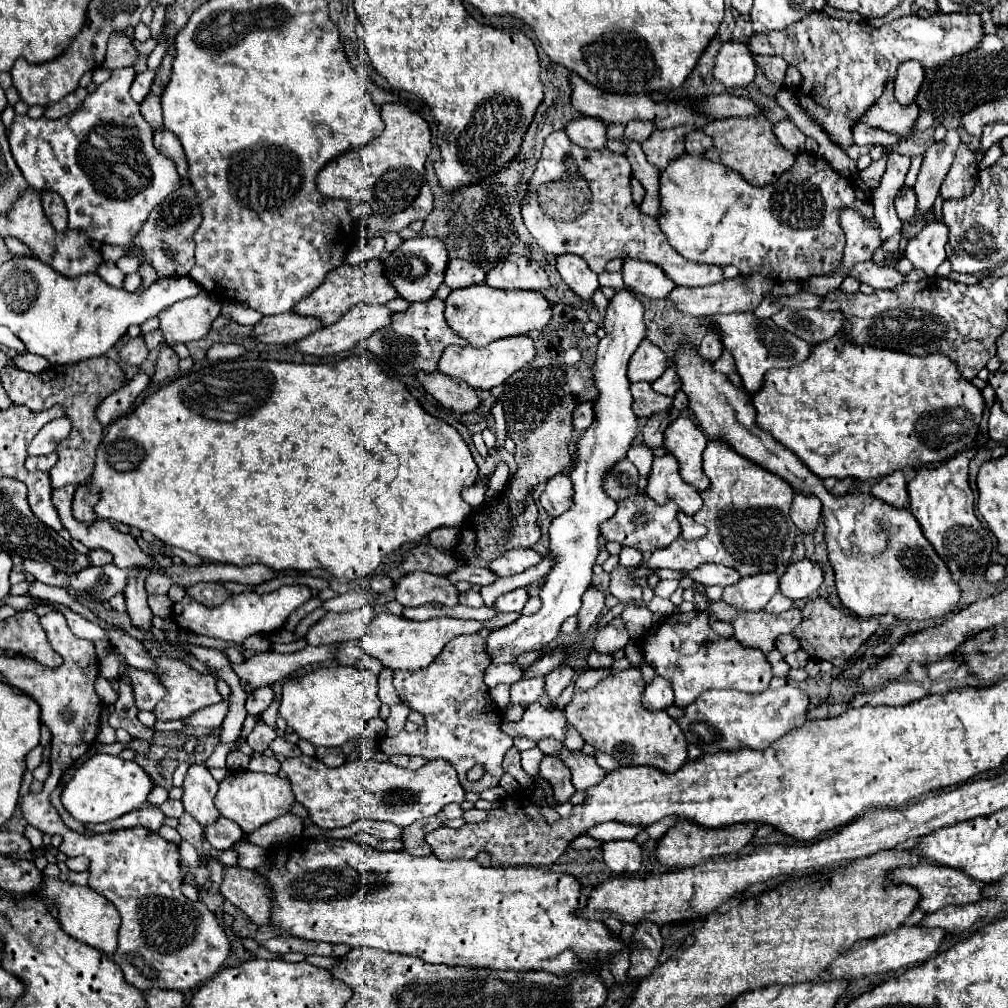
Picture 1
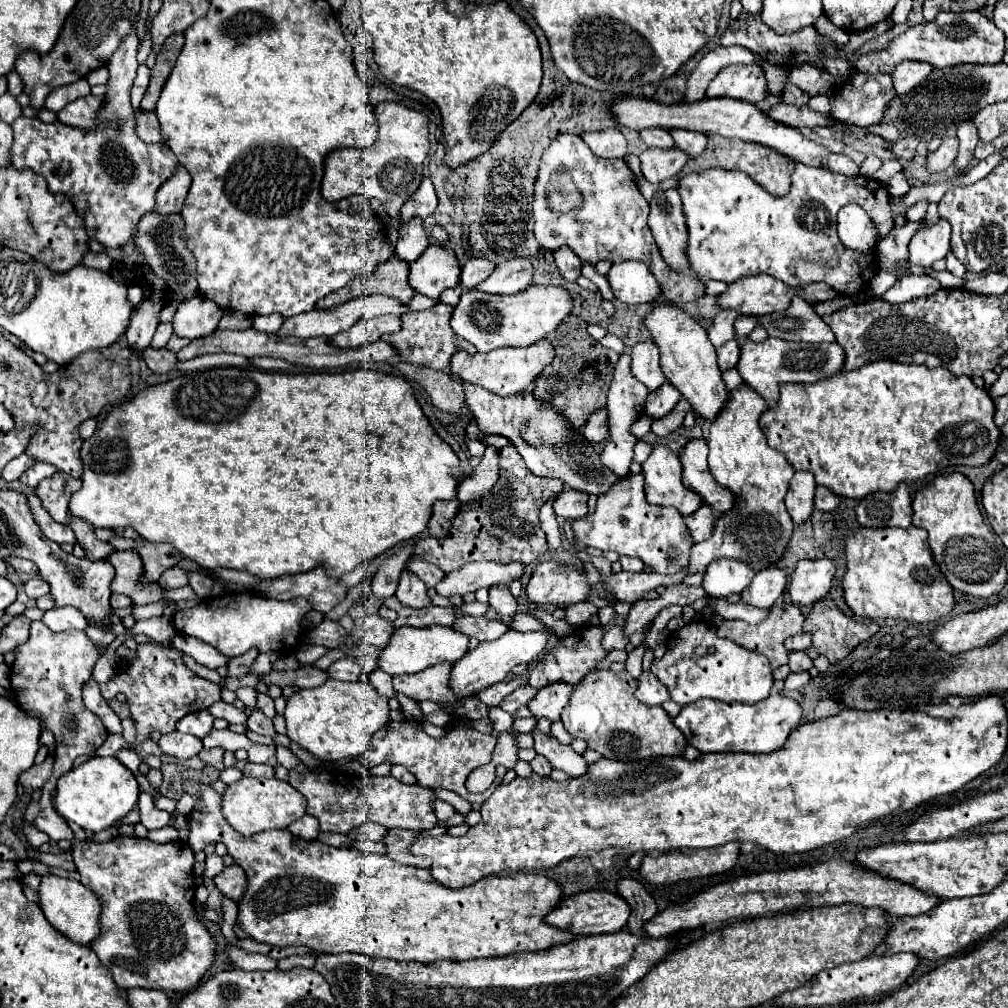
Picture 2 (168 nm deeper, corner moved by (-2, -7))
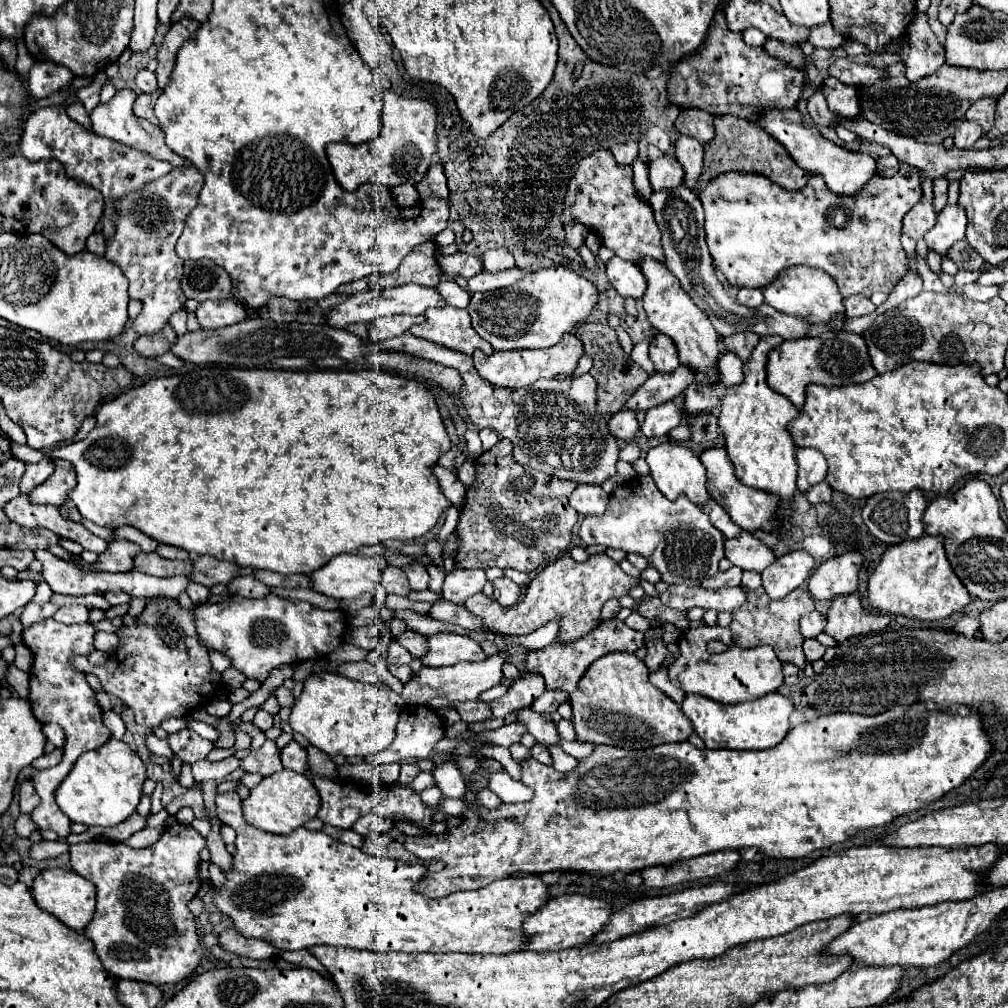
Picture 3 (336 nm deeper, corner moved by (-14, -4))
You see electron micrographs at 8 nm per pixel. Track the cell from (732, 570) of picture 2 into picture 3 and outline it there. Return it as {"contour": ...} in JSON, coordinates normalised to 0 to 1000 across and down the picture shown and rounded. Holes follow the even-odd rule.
{"contour":[[[736,528],[730,534],[720,536],[720,554],[726,558],[726,562],[732,562],[736,567],[758,567],[768,558],[768,548],[748,534],[744,528]]]}

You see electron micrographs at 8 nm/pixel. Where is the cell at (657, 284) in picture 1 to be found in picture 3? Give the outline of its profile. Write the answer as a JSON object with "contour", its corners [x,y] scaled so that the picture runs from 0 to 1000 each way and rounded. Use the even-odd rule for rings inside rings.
{"contour":[[[609,254],[603,262],[601,262],[601,272],[605,282],[611,286],[611,290],[615,294],[627,294],[627,296],[637,296],[641,290],[641,276],[635,268],[635,264],[631,264],[629,260],[617,258],[613,254]]]}

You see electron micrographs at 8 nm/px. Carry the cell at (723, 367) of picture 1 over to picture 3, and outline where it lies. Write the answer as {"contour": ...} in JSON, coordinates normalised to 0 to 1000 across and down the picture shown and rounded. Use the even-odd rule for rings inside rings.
{"contour":[[[736,329],[736,331],[726,331],[726,333],[720,333],[716,339],[718,339],[718,345],[720,347],[726,347],[736,359],[740,359],[744,353],[746,353],[746,347],[750,345],[750,339],[752,339],[752,331],[746,331],[746,329]]]}

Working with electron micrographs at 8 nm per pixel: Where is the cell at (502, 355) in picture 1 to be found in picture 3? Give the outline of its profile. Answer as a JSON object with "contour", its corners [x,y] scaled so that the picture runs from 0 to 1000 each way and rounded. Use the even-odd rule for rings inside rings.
{"contour":[[[562,331],[554,343],[546,343],[546,345],[538,345],[538,347],[506,347],[506,349],[490,349],[486,353],[482,353],[478,347],[472,347],[468,351],[470,355],[470,363],[476,369],[476,373],[480,373],[484,379],[488,379],[490,383],[496,385],[506,385],[506,387],[516,387],[520,383],[528,383],[532,377],[536,375],[550,375],[554,371],[565,371],[569,369],[569,365],[573,363],[575,353],[579,351],[579,343],[577,339],[567,333]]]}

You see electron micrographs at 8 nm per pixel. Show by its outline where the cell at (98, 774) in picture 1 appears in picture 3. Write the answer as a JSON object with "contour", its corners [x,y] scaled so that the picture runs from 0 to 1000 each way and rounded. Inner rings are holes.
{"contour":[[[109,732],[103,740],[81,748],[67,772],[56,784],[60,804],[71,813],[85,819],[115,819],[133,808],[145,774],[145,760],[121,734]]]}

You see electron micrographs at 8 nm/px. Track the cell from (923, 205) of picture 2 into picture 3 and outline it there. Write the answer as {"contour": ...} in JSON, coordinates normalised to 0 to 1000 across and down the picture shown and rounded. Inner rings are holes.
{"contour":[[[929,177],[927,179],[927,208],[933,210],[938,204],[938,196],[940,196],[940,181],[938,177]]]}

